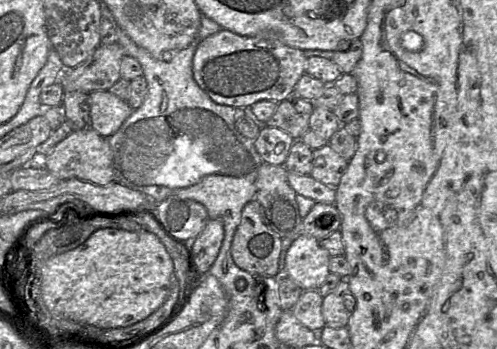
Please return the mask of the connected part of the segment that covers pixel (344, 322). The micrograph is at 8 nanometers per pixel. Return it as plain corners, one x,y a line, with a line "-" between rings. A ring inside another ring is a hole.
342,279
339,284
323,298
322,314
326,322
325,325
333,327
347,326
355,306
356,298
351,293
347,280

